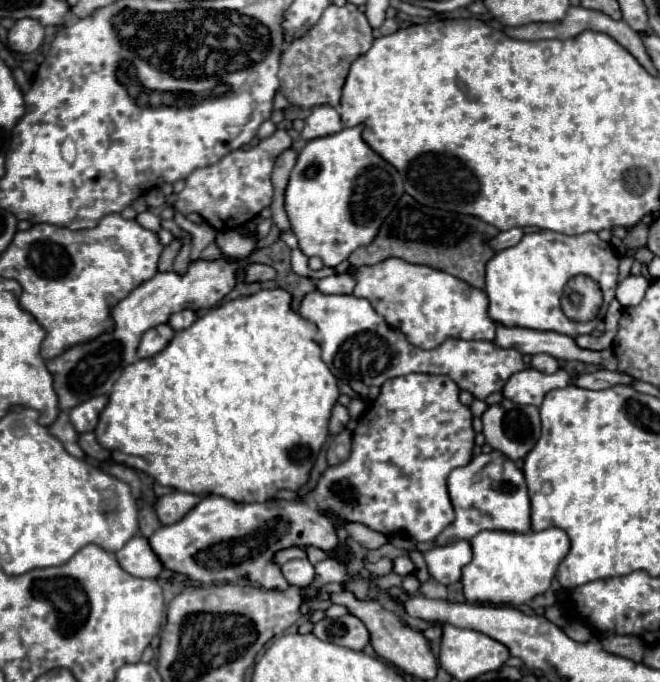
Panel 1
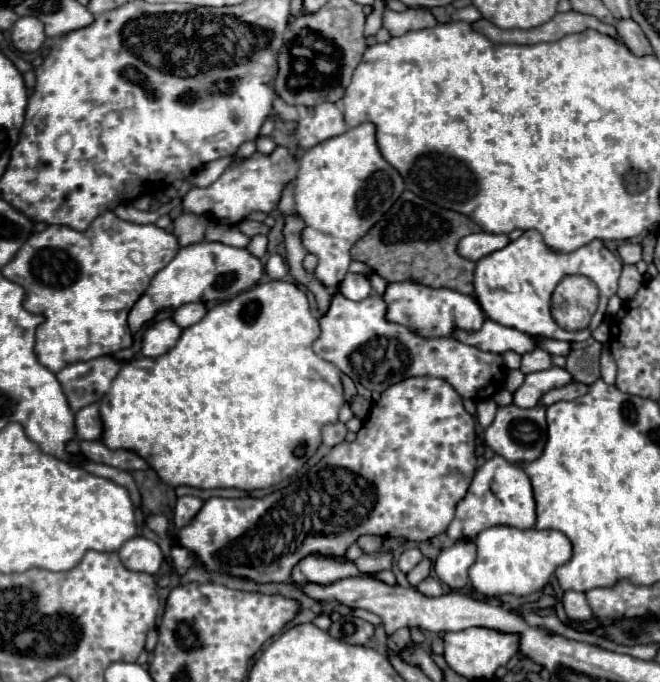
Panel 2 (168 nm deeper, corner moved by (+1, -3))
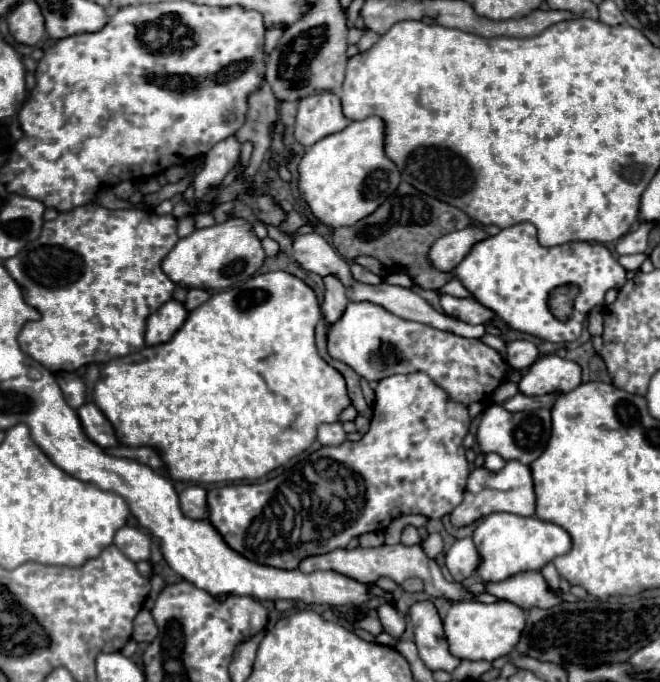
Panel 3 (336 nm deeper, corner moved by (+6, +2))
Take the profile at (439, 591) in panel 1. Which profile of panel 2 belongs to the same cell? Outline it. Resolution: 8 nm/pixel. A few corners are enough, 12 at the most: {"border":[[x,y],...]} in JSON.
{"border":[[434,577],[424,579],[418,587],[426,597],[444,595],[442,583]]}

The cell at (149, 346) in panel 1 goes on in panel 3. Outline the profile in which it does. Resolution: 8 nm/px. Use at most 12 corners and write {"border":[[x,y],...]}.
{"border":[[169,300],[147,318],[147,346],[163,344],[183,326],[187,310]]}

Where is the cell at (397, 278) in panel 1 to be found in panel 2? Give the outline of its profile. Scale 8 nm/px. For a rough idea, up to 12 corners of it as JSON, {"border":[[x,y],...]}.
{"border":[[414,281],[388,283],[386,319],[426,339],[474,333],[472,295]]}

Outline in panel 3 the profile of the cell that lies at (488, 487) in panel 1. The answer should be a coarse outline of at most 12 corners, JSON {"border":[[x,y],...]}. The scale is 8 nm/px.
{"border":[[477,468],[451,512],[467,526],[491,512],[535,514],[531,468]]}

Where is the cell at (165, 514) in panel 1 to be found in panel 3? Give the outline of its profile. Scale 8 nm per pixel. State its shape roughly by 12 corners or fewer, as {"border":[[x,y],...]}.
{"border":[[205,488],[179,494],[181,510],[195,520],[209,516]]}

